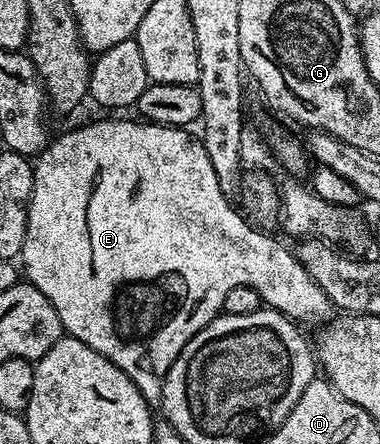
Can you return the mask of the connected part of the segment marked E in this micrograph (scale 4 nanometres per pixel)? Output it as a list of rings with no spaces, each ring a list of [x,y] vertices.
[[[95,120],[92,124],[83,124],[80,128],[57,137],[56,140],[54,137],[39,153],[33,164],[35,177],[27,211],[21,268],[24,273],[27,271],[26,279],[29,283],[37,290],[41,290],[45,298],[49,298],[53,310],[57,310],[57,318],[61,318],[66,335],[85,342],[85,346],[97,350],[97,354],[112,360],[135,383],[137,390],[141,390],[147,401],[159,402],[163,398],[163,379],[165,374],[169,374],[169,366],[173,366],[185,342],[189,342],[193,334],[200,332],[211,319],[223,312],[225,294],[229,294],[229,290],[237,290],[237,286],[249,286],[257,290],[260,301],[266,307],[274,308],[300,326],[306,324],[319,326],[330,321],[333,316],[333,305],[325,290],[321,290],[321,286],[317,286],[317,282],[309,278],[309,274],[299,262],[298,255],[292,249],[290,252],[281,241],[267,236],[271,234],[252,226],[242,211],[234,212],[231,209],[231,202],[221,190],[221,182],[217,182],[213,162],[209,162],[209,154],[205,154],[202,139],[195,137],[194,140],[187,133],[190,131],[186,127],[171,128],[168,124],[135,120]]]

